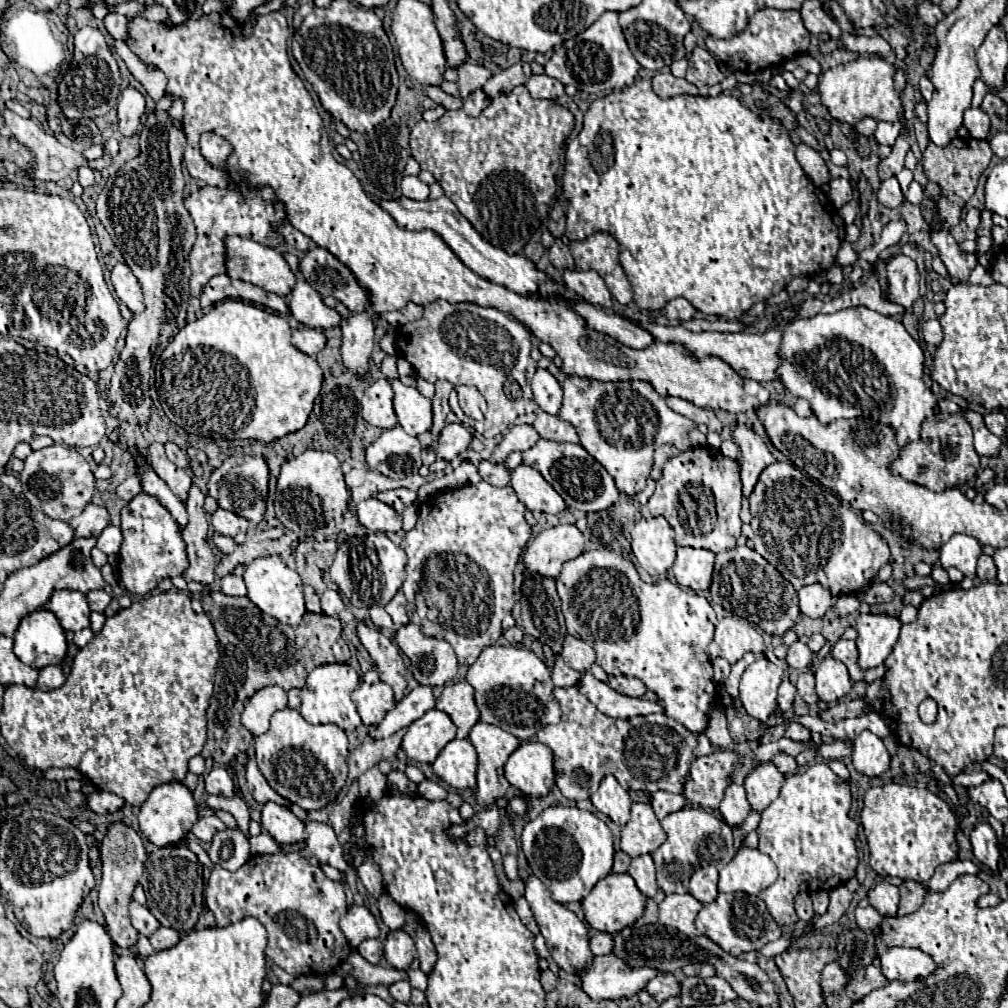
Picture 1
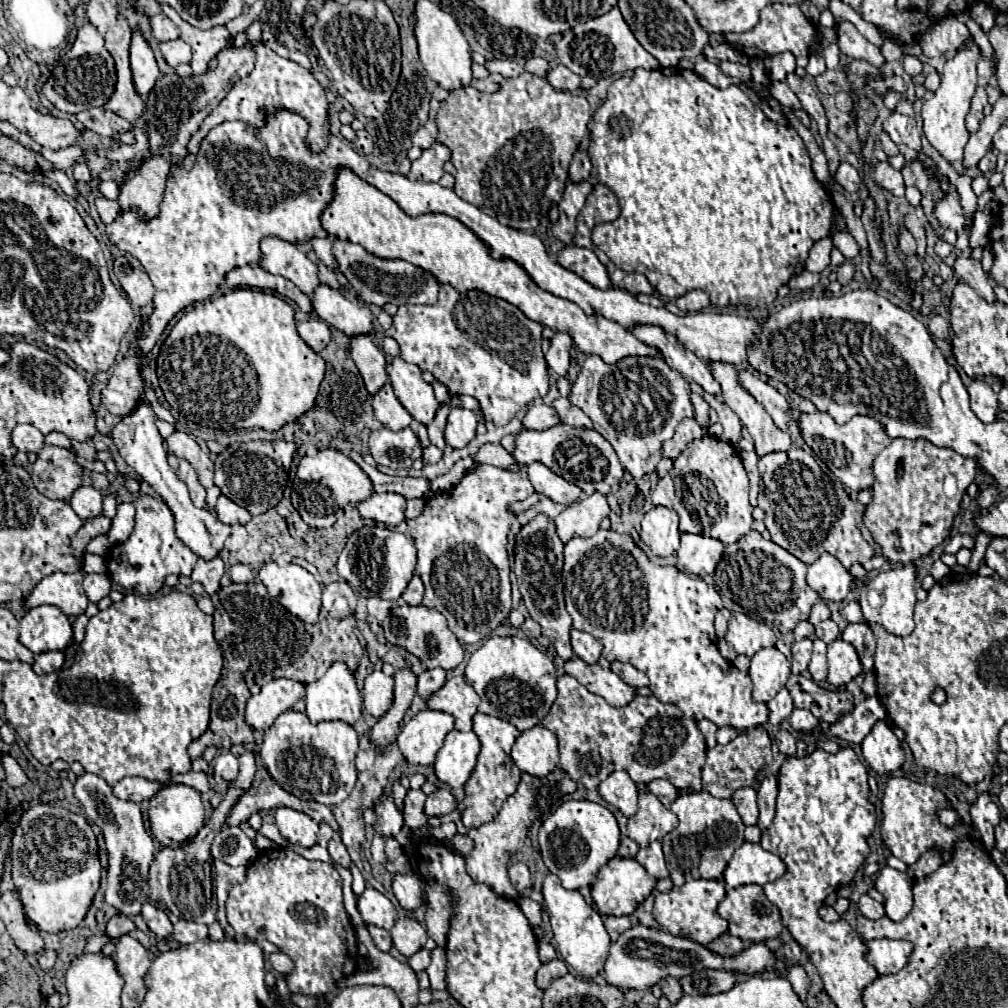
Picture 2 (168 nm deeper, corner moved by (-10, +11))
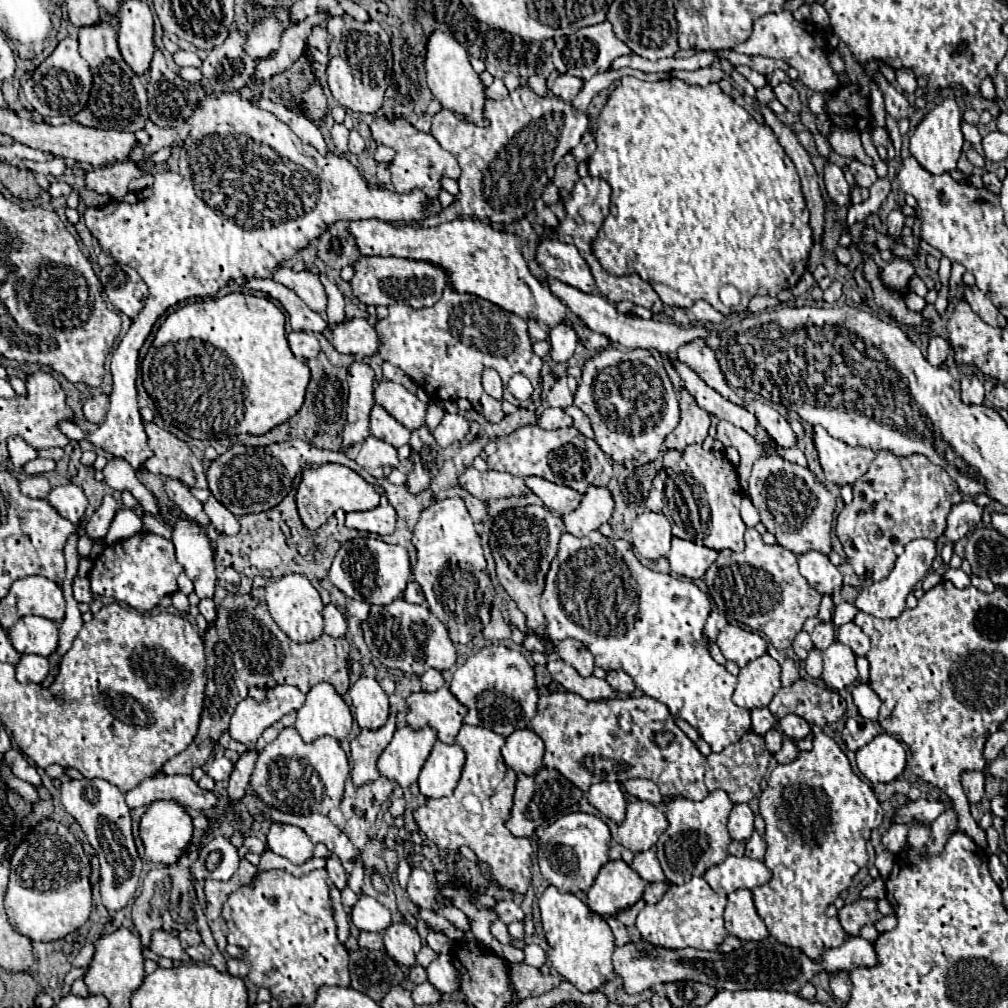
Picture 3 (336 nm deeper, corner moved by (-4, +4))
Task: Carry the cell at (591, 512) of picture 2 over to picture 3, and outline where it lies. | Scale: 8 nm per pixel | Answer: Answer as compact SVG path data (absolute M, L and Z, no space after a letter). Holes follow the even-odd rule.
M590 487L582 495L582 503L568 515L562 515L564 533L574 537L586 537L590 531L596 531L602 523L606 523L612 515L614 501L608 489Z

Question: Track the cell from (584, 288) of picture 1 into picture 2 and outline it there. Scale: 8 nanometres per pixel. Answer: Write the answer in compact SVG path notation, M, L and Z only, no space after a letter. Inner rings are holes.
M574 244L564 246L558 252L558 264L564 266L566 270L578 274L580 278L584 278L586 282L590 282L592 286L596 286L600 290L606 290L610 286L608 272L592 250L586 250L586 248L580 248Z

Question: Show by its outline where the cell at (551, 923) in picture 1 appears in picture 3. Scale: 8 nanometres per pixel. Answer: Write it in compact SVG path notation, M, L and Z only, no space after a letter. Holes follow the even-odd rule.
M552 885L540 897L540 913L548 939L548 959L566 981L570 981L578 991L590 993L600 989L606 981L616 979L610 963L614 935L598 913L590 911L588 905L584 905L576 895L560 893Z

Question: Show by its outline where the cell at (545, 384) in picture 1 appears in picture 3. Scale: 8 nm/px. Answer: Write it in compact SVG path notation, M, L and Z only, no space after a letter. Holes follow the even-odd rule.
M558 325L550 331L550 345L552 345L552 359L556 363L564 363L572 357L576 345L578 345L578 337L576 331L570 325Z

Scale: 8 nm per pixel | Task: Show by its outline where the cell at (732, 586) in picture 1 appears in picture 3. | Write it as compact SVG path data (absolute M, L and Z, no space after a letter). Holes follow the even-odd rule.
M756 529L746 531L746 549L742 553L730 549L718 553L718 559L706 571L706 585L718 607L722 597L724 611L730 617L754 631L762 631L776 649L792 645L794 637L802 631L802 623L808 617L816 617L822 599L798 573L796 555L778 545L764 545Z

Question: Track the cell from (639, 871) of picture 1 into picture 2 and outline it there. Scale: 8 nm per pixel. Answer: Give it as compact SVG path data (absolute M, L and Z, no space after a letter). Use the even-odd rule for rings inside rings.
M652 842L650 846L640 848L638 854L636 854L636 860L646 868L646 872L648 872L652 878L658 880L658 878L666 878L666 876L668 876L660 842Z

